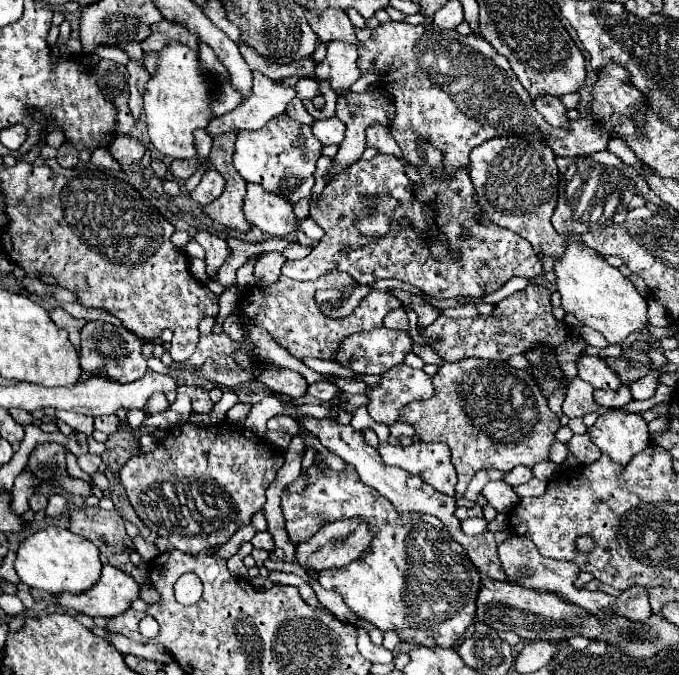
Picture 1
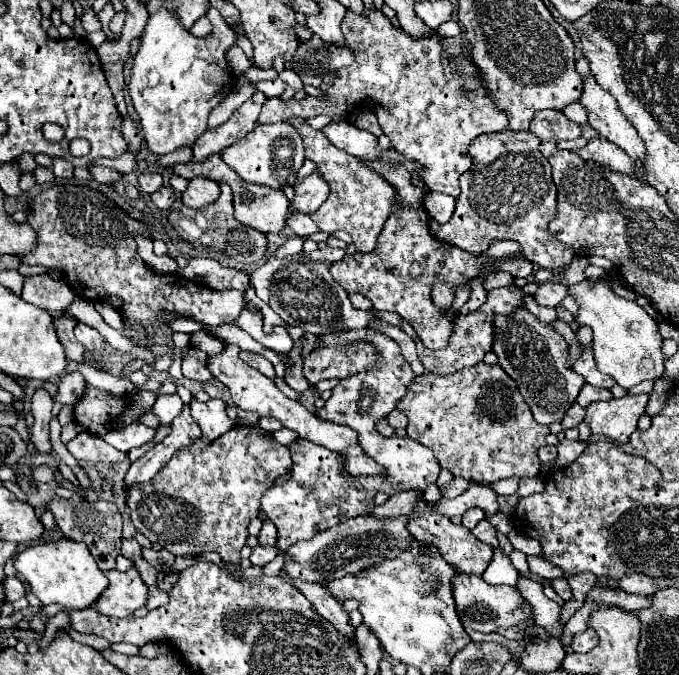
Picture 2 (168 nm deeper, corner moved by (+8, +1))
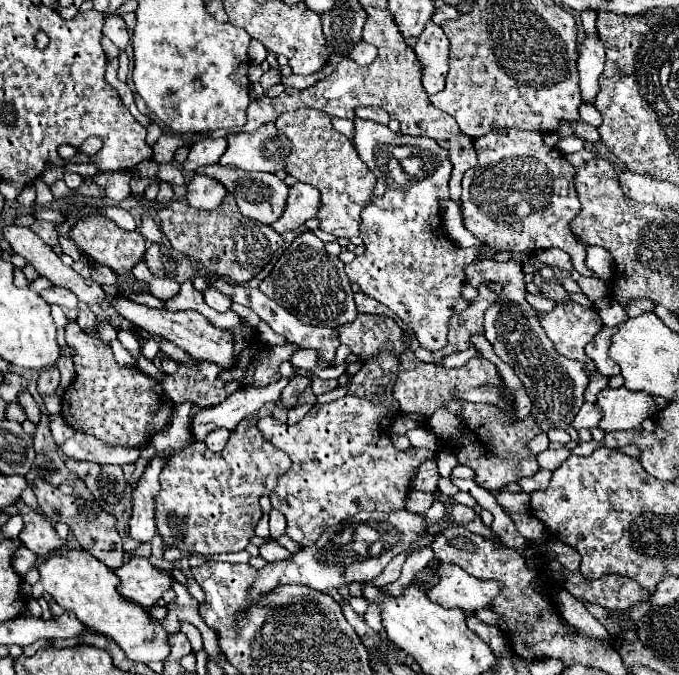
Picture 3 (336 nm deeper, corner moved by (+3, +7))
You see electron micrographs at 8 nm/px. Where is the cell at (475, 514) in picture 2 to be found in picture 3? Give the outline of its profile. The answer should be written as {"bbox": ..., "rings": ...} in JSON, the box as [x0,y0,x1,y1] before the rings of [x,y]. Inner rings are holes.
{"bbox":[451,504,475,524],"rings":[[[455,504],[455,506],[451,508],[451,516],[455,518],[455,522],[467,524],[467,522],[471,522],[471,520],[475,518],[475,510],[473,510],[473,508],[467,508],[467,506],[463,506],[463,504]]]}

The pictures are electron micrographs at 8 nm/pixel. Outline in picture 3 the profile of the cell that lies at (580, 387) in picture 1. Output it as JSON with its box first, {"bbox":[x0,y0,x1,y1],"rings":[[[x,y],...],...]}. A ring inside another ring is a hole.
{"bbox":[573,402,601,430],"rings":[[[585,402],[585,406],[581,406],[581,410],[579,410],[579,414],[575,416],[575,420],[573,420],[573,428],[575,430],[581,430],[581,428],[587,428],[587,430],[591,430],[591,428],[595,428],[597,424],[599,424],[599,420],[601,420],[601,410],[595,406],[595,404],[587,404]]]}

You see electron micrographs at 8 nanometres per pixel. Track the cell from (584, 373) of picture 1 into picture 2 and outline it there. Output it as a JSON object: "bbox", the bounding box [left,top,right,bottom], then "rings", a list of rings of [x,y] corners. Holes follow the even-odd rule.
{"bbox":[572,348,616,388],"rings":[[[584,348],[582,356],[574,362],[572,370],[578,372],[586,380],[586,384],[592,384],[592,386],[598,386],[598,388],[612,388],[616,384],[616,380],[612,380],[612,376],[600,374],[590,348]]]}

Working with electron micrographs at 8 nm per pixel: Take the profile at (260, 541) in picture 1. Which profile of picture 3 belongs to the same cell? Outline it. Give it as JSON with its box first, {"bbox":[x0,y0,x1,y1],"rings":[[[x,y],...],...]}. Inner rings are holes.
{"bbox":[269,510,285,538],"rings":[[[271,510],[269,516],[271,516],[271,520],[269,520],[271,536],[277,538],[277,536],[281,536],[285,532],[285,516],[281,512],[277,512],[277,510]]]}

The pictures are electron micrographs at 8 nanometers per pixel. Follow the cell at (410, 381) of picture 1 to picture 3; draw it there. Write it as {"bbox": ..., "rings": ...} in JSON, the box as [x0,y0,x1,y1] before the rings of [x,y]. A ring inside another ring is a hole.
{"bbox":[257,354,435,546],"rings":[[[381,354],[381,358],[365,362],[361,372],[353,376],[345,398],[315,406],[297,424],[281,424],[273,416],[257,422],[263,438],[287,452],[293,462],[277,480],[269,498],[273,508],[287,518],[287,534],[301,546],[313,546],[323,530],[361,510],[403,510],[409,494],[409,476],[425,458],[435,456],[435,452],[419,448],[399,452],[389,440],[389,422],[399,414],[393,398],[397,370],[399,358]]]}

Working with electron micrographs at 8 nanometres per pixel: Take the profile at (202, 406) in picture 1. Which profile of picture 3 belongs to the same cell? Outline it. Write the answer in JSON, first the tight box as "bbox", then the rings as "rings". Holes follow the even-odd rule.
{"bbox":[205,430,229,452],"rings":[[[213,430],[207,438],[205,438],[205,444],[207,444],[207,448],[209,450],[213,450],[213,452],[221,452],[223,448],[225,448],[225,444],[227,444],[227,438],[229,438],[229,432],[227,430]]]}

